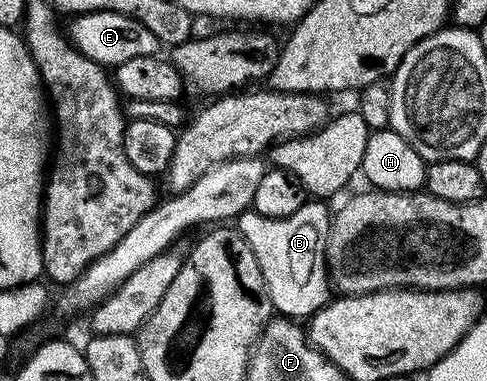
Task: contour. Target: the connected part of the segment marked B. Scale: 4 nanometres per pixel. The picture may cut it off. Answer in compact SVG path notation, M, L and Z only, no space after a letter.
M306 201L299 213L291 213L286 219L264 219L259 212L250 209L235 220L235 230L251 245L251 253L255 253L255 261L259 261L274 312L297 321L312 317L331 299L325 254L331 211L321 203L324 202Z

